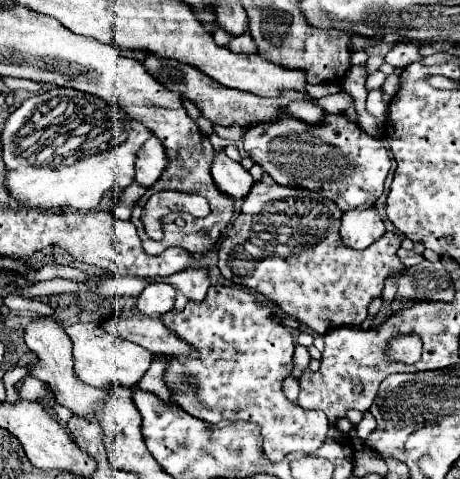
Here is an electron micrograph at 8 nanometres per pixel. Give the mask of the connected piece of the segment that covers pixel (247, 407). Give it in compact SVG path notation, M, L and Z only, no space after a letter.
M211 286L201 304L189 302L179 314L165 314L165 326L177 330L181 338L193 342L201 350L201 358L195 366L171 366L169 386L173 386L173 402L179 404L191 416L205 422L221 420L249 420L257 422L263 430L263 452L271 462L281 462L291 452L315 452L323 446L329 420L317 410L303 410L301 406L285 398L281 384L293 368L293 334L285 326L271 322L271 308L257 300L257 294L243 286Z

